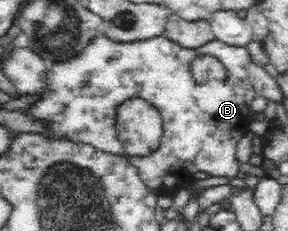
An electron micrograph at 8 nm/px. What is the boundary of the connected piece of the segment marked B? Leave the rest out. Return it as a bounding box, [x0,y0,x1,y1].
[18,32,257,198]

